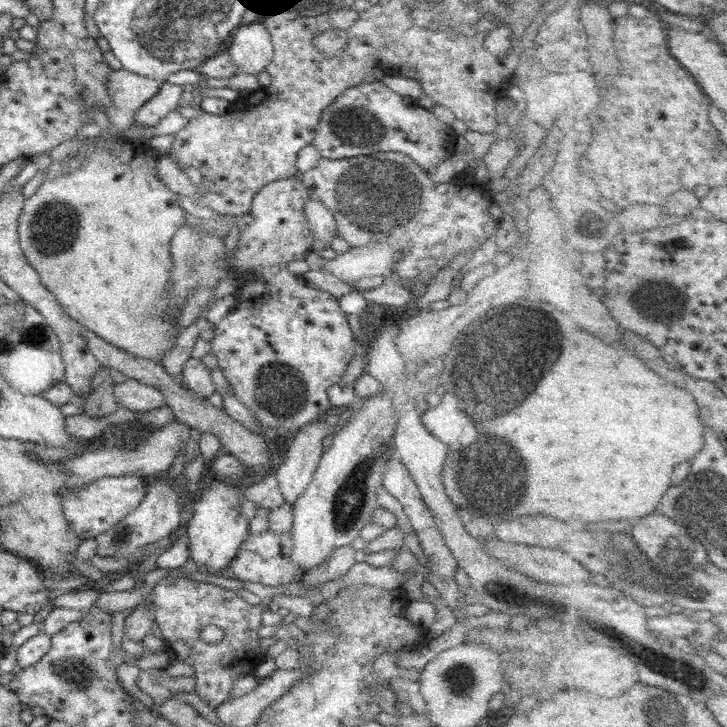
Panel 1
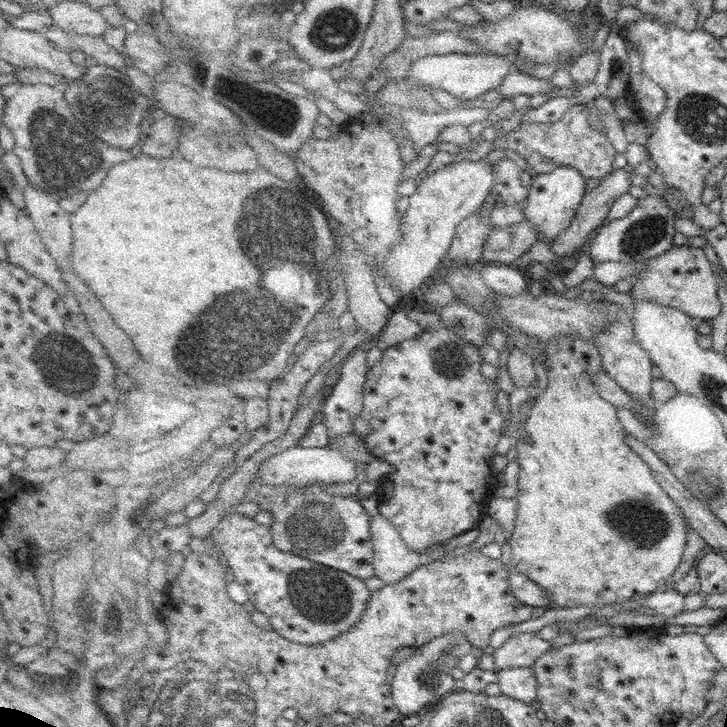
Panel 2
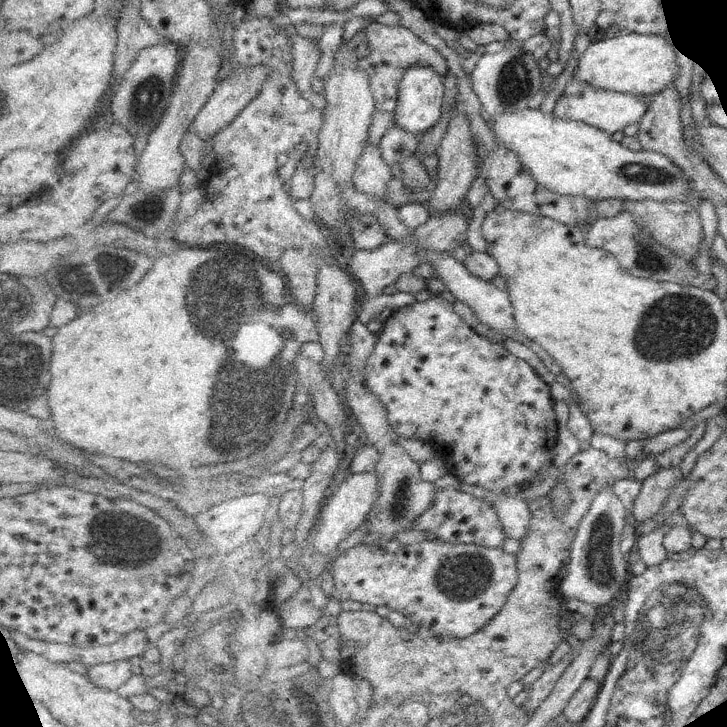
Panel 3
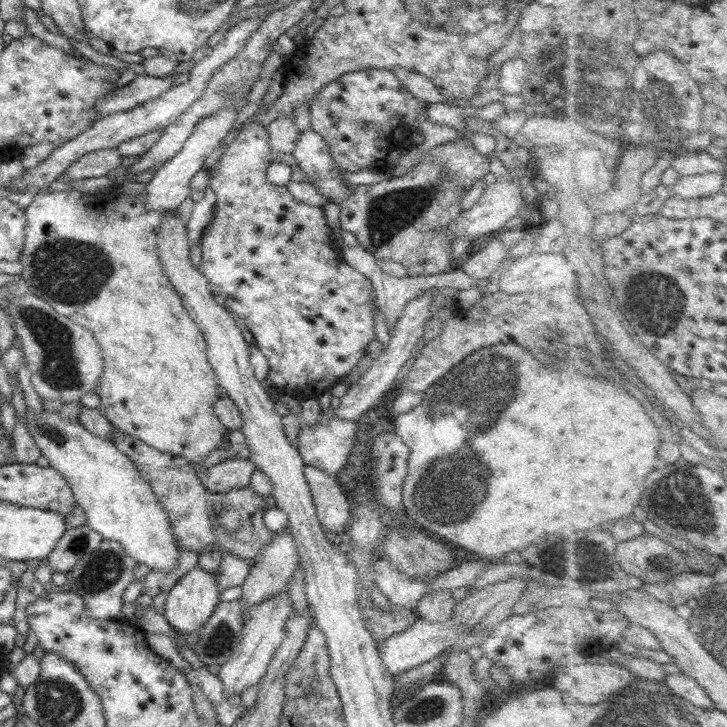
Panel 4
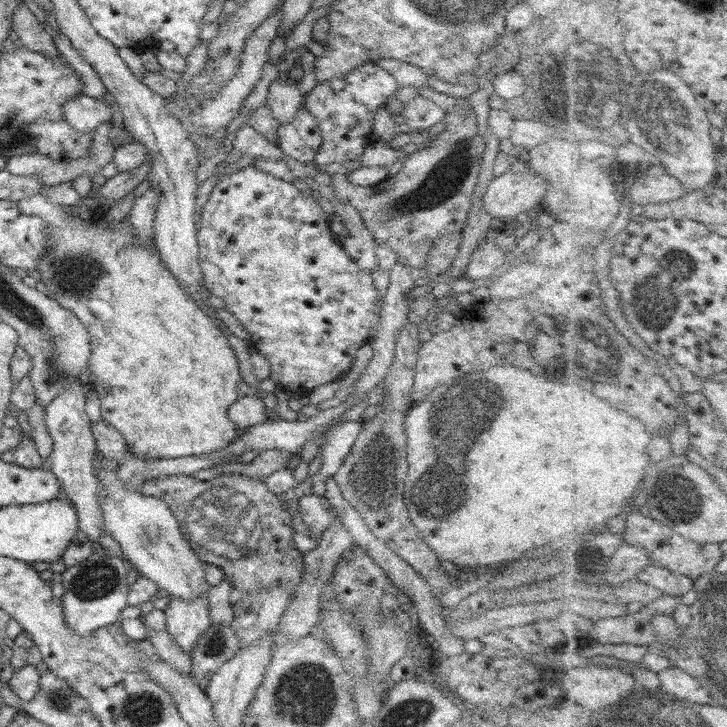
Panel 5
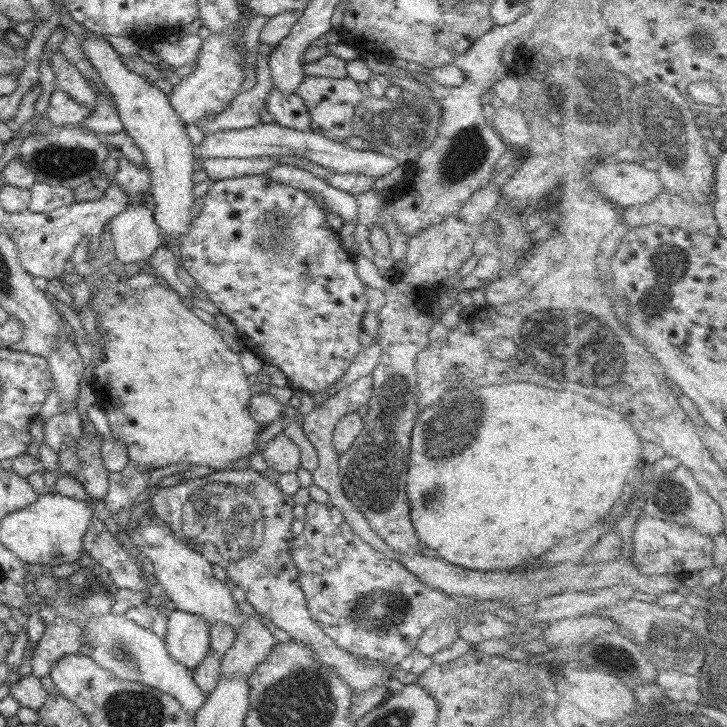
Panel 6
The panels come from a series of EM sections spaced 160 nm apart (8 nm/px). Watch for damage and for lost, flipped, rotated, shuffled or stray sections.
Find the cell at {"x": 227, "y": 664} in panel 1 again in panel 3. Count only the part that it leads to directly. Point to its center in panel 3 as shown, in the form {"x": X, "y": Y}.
{"x": 393, "y": 48}

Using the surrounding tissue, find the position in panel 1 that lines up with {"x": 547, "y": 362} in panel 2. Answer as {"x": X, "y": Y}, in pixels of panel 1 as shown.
{"x": 184, "y": 402}

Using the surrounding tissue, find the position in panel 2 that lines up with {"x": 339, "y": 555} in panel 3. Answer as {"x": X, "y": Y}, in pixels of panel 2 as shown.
{"x": 231, "y": 504}

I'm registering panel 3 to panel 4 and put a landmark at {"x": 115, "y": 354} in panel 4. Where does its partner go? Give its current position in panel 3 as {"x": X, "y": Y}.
{"x": 594, "y": 269}

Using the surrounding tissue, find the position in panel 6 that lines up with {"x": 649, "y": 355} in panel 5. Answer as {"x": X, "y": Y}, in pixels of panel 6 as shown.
{"x": 649, "y": 355}

